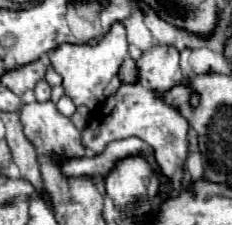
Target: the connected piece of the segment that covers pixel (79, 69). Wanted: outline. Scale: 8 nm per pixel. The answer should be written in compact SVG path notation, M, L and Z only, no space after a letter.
M114 23L106 37L102 37L100 43L96 45L72 45L72 43L62 43L50 53L50 63L54 71L62 77L62 87L64 93L74 101L74 105L84 105L90 111L100 107L104 103L104 89L110 83L110 79L118 73L122 61L128 55L128 43L126 43L126 29L122 23Z

